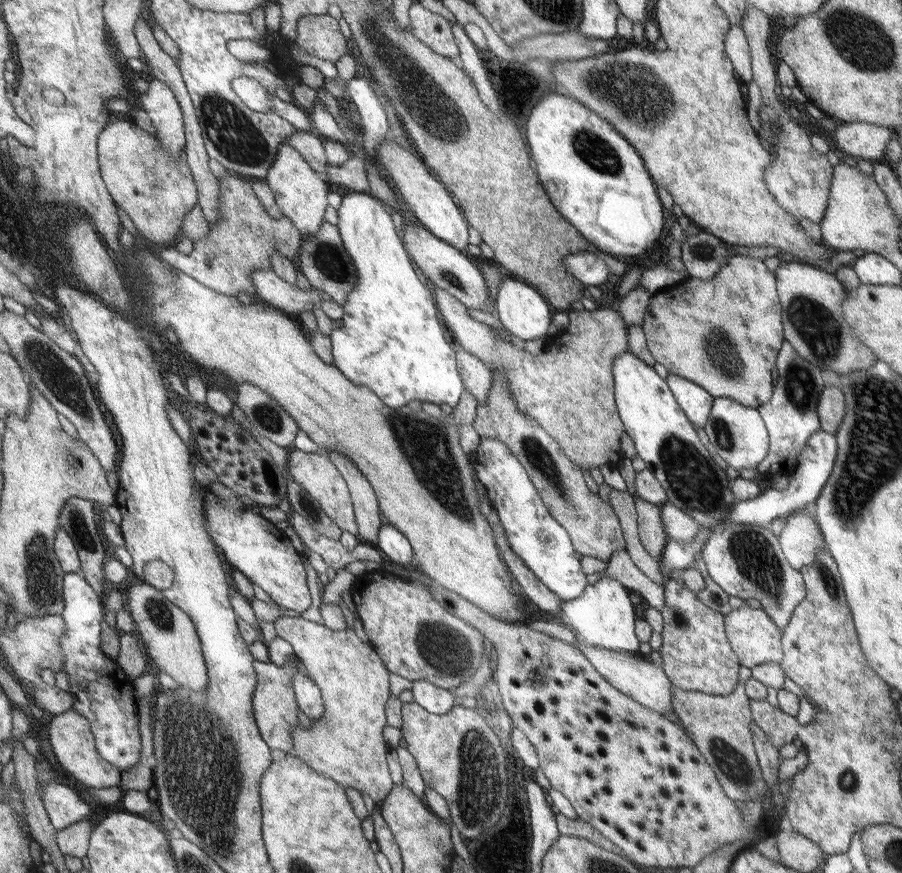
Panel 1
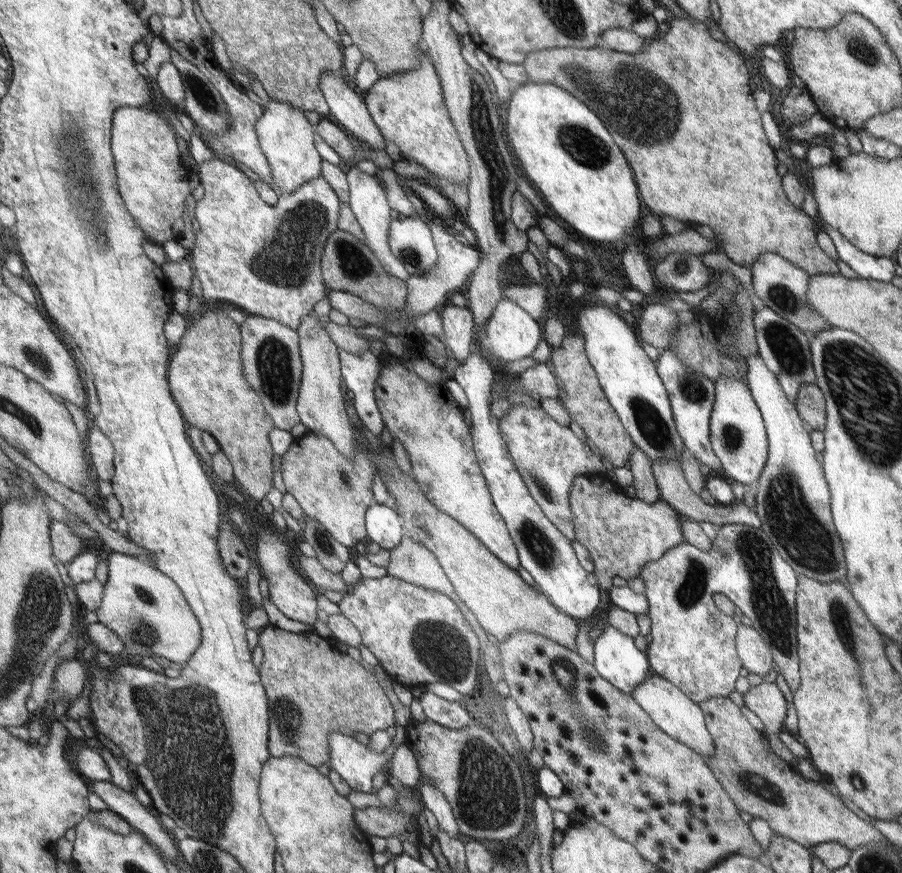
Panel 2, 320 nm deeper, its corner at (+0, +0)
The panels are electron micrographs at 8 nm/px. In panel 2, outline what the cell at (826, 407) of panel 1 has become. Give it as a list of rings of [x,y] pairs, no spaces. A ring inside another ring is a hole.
[[[814,382],[803,383],[799,386],[793,403],[798,415],[802,417],[805,426],[810,431],[823,432],[823,428],[826,427],[825,397],[818,385]]]

